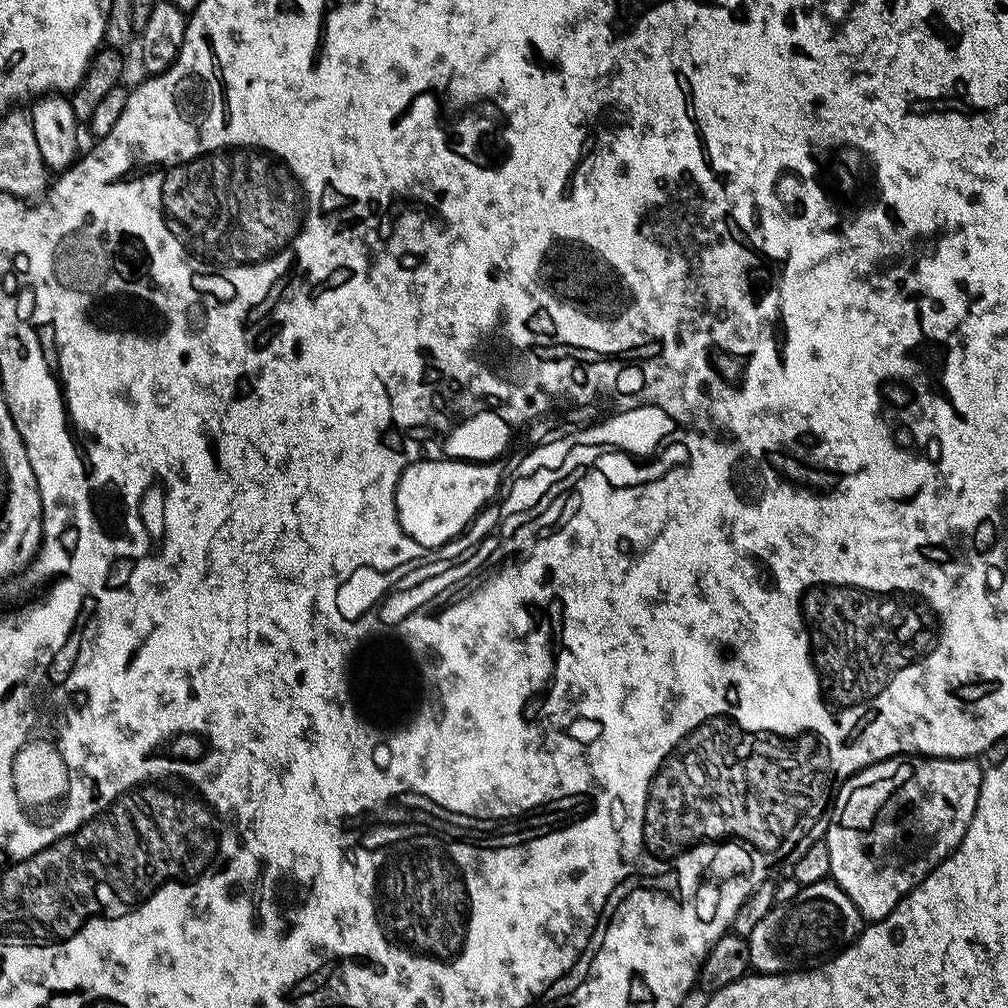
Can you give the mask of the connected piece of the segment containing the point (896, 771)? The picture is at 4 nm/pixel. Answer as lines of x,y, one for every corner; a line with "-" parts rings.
905,754
871,764
841,784
834,796
832,821
828,823
826,833
830,850
830,876
848,895
850,902
854,902
865,921
875,922
889,916
903,896
907,896
931,869
938,867
955,852
978,806
984,772
976,763
972,758
943,760

